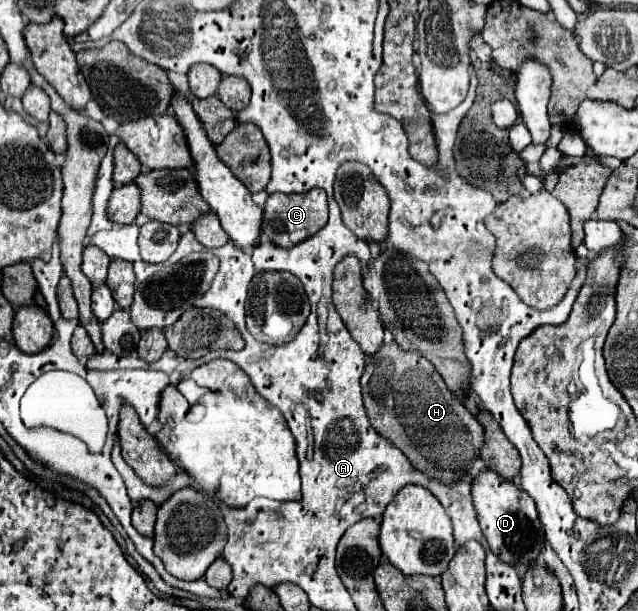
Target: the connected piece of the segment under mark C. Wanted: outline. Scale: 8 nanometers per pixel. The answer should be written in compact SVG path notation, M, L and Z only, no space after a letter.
M312 189L308 193L300 195L286 195L286 193L272 193L266 199L264 207L264 221L262 221L262 233L278 247L294 247L296 243L304 241L306 237L318 233L324 223L328 221L328 201L326 191Z

